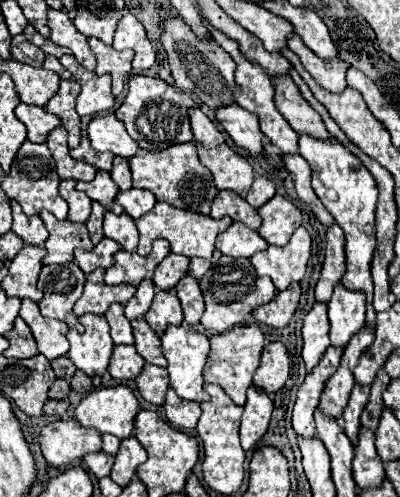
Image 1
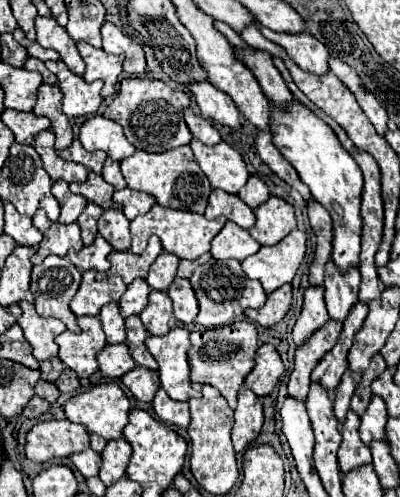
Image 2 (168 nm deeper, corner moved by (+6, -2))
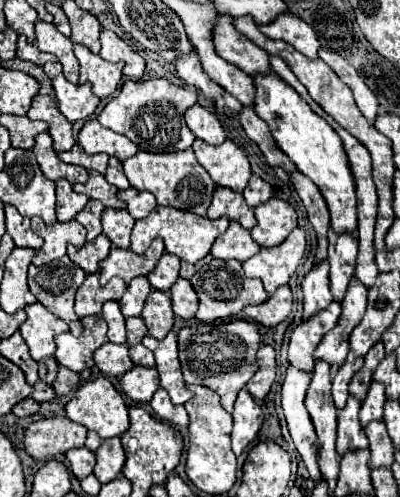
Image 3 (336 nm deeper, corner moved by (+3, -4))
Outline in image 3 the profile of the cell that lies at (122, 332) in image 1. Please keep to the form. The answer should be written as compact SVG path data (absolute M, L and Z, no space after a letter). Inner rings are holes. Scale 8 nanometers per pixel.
M105 302L101 316L109 324L107 338L115 344L125 344L125 318L119 310L119 302Z

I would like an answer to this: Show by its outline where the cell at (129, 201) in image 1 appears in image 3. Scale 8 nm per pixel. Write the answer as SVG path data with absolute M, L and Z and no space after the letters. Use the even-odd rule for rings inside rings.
M129 188L129 190L121 190L117 192L119 200L123 200L127 204L127 212L139 220L139 218L145 218L151 214L151 210L157 206L155 202L155 196L151 192L139 192L135 188Z

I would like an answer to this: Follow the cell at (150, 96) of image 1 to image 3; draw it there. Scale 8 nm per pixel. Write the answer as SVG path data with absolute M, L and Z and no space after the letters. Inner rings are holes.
M151 78L147 82L143 82L143 80L127 80L127 82L123 82L119 94L113 96L111 102L97 116L97 120L103 126L111 128L113 132L131 138L139 146L139 150L145 150L145 152L175 152L175 150L191 148L191 144L195 140L193 132L187 128L187 124L183 120L183 112L189 106L193 106L195 102L197 102L197 92L195 90L179 88L179 86L171 84L167 78Z

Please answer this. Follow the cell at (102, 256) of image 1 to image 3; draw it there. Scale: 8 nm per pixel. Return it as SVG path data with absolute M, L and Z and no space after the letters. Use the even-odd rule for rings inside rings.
M99 234L95 240L85 242L83 246L71 244L67 254L79 268L83 268L87 274L93 274L101 270L101 262L109 256L109 250L111 250L111 242L107 240L105 234Z

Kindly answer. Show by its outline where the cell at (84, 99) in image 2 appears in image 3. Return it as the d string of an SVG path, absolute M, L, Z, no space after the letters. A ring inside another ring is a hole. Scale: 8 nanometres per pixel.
M47 62L43 66L43 70L51 78L51 84L53 84L57 102L59 102L57 106L69 122L83 120L83 118L87 118L95 112L95 108L99 106L99 98L91 92L91 84L87 84L87 82L85 84L67 82L63 78L59 62Z

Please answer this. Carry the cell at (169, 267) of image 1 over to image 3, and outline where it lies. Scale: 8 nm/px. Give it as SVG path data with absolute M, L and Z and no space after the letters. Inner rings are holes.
M165 252L165 254L159 258L157 266L151 270L151 274L149 274L147 278L149 278L149 282L151 282L151 286L153 286L155 290L169 292L169 288L171 288L171 286L175 284L175 280L179 278L179 258L173 256L173 254L169 254L169 252Z

